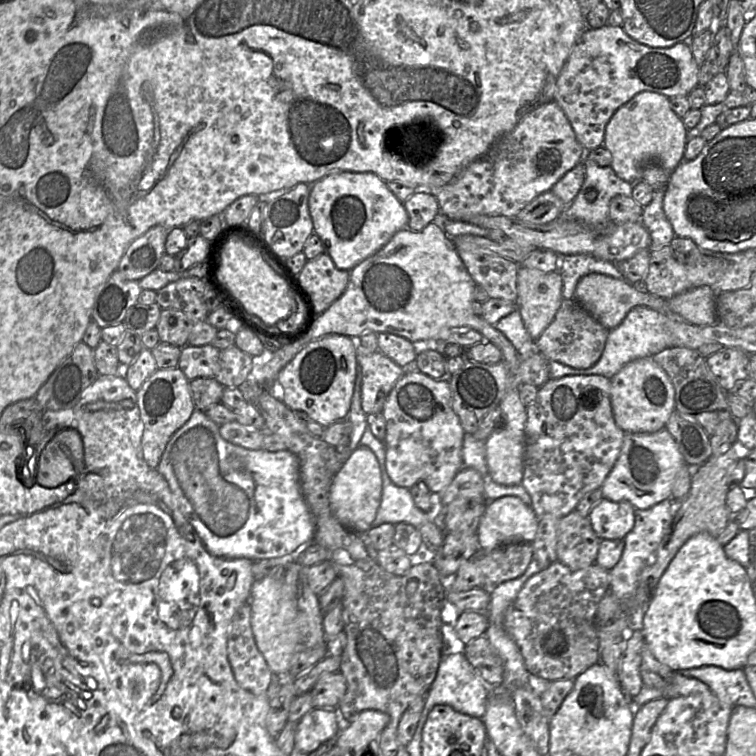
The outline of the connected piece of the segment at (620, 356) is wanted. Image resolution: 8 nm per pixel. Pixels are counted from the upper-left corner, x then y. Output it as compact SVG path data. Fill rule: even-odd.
M635 306L616 328L609 331L604 351L600 359L590 368L575 369L565 364L552 361L549 364L550 379L569 375L602 375L613 378L626 364L669 348L669 337L665 331L666 316L646 306Z

